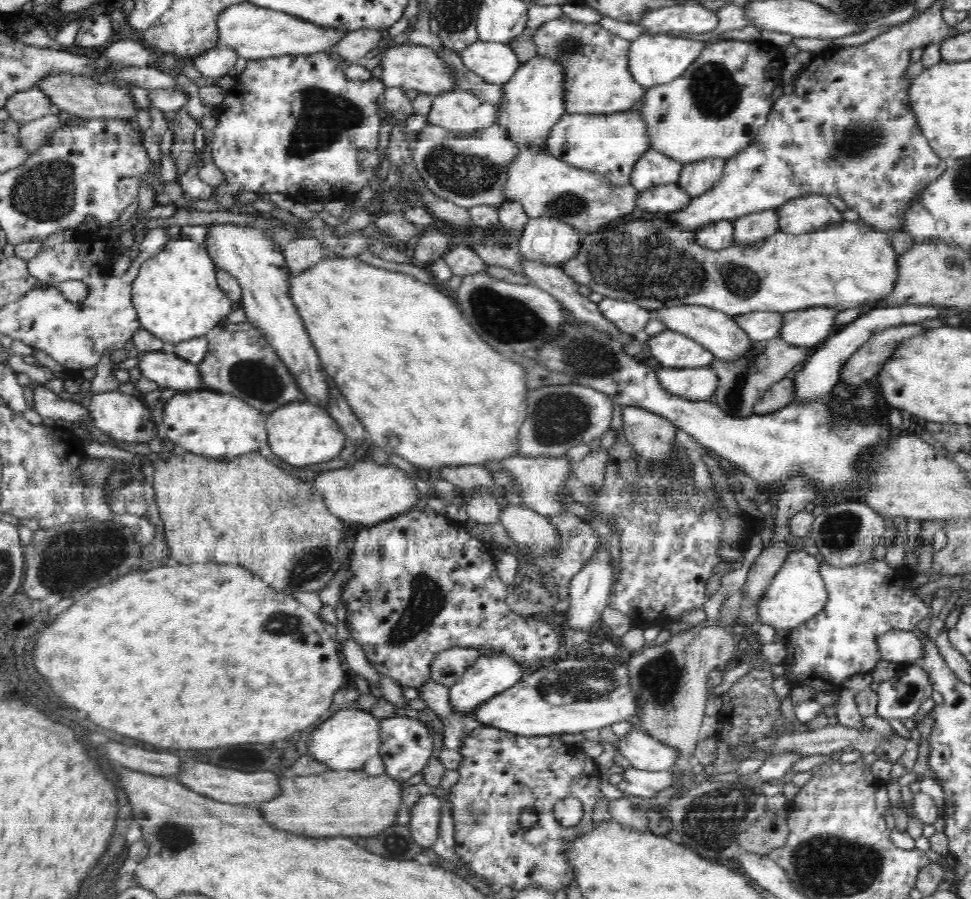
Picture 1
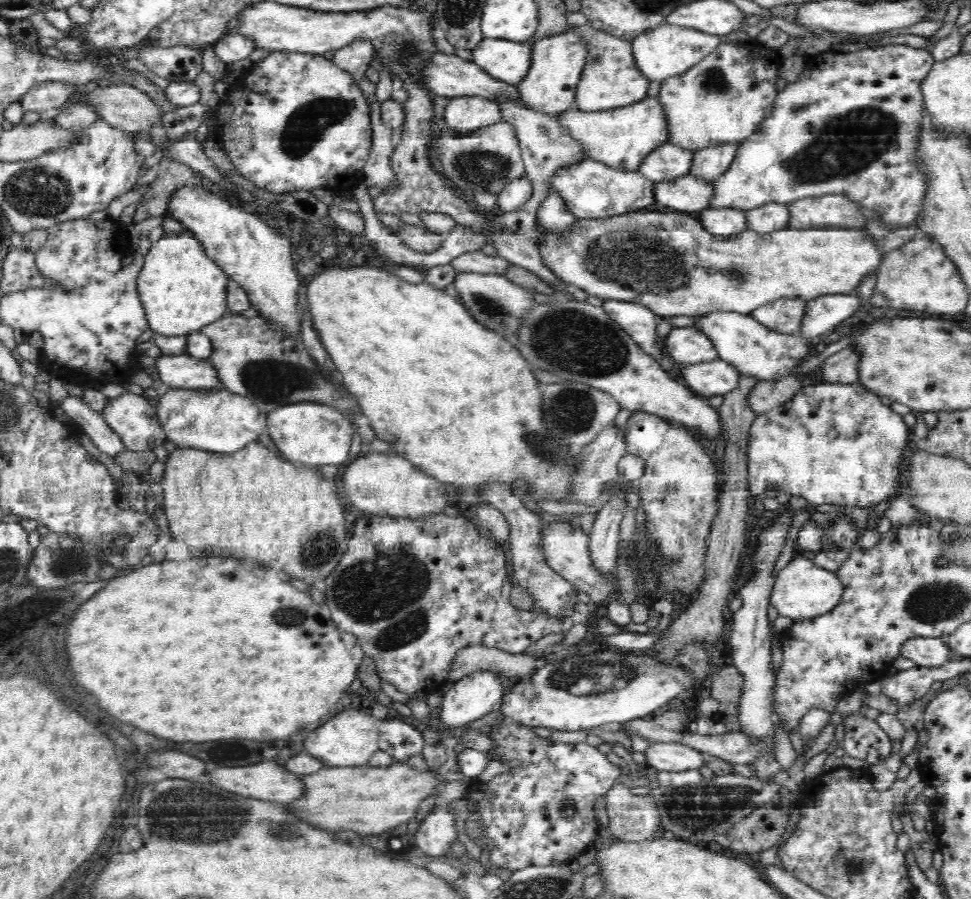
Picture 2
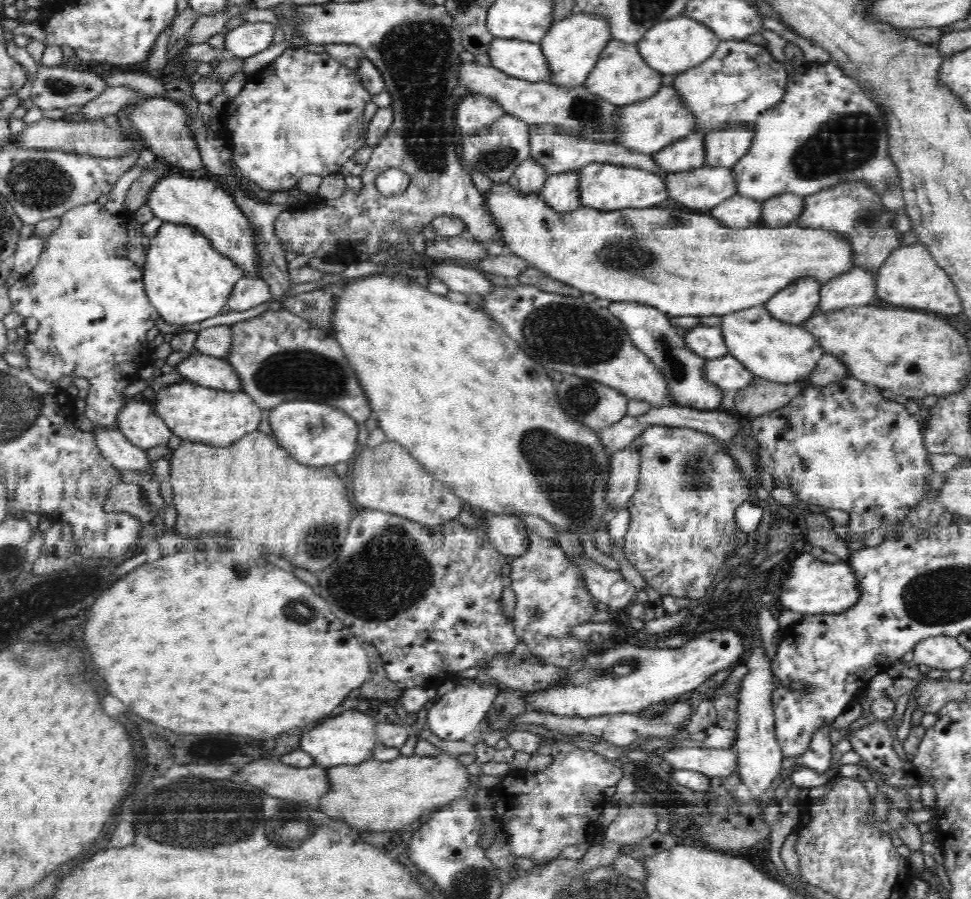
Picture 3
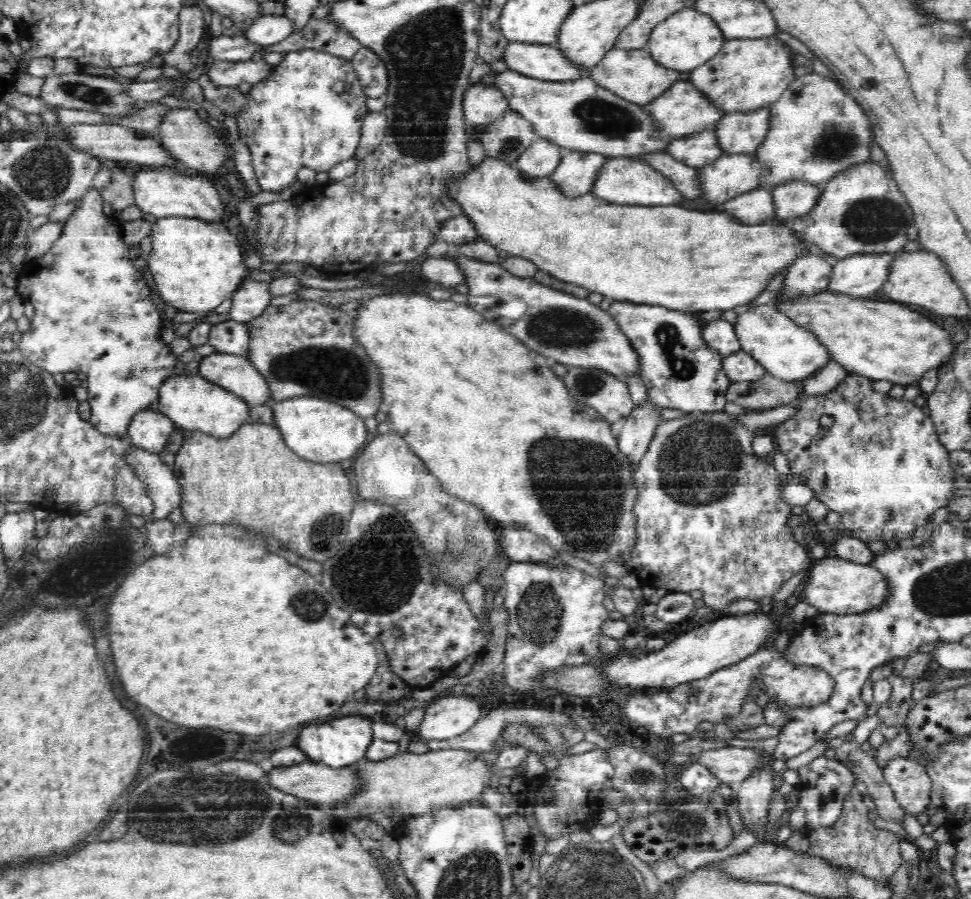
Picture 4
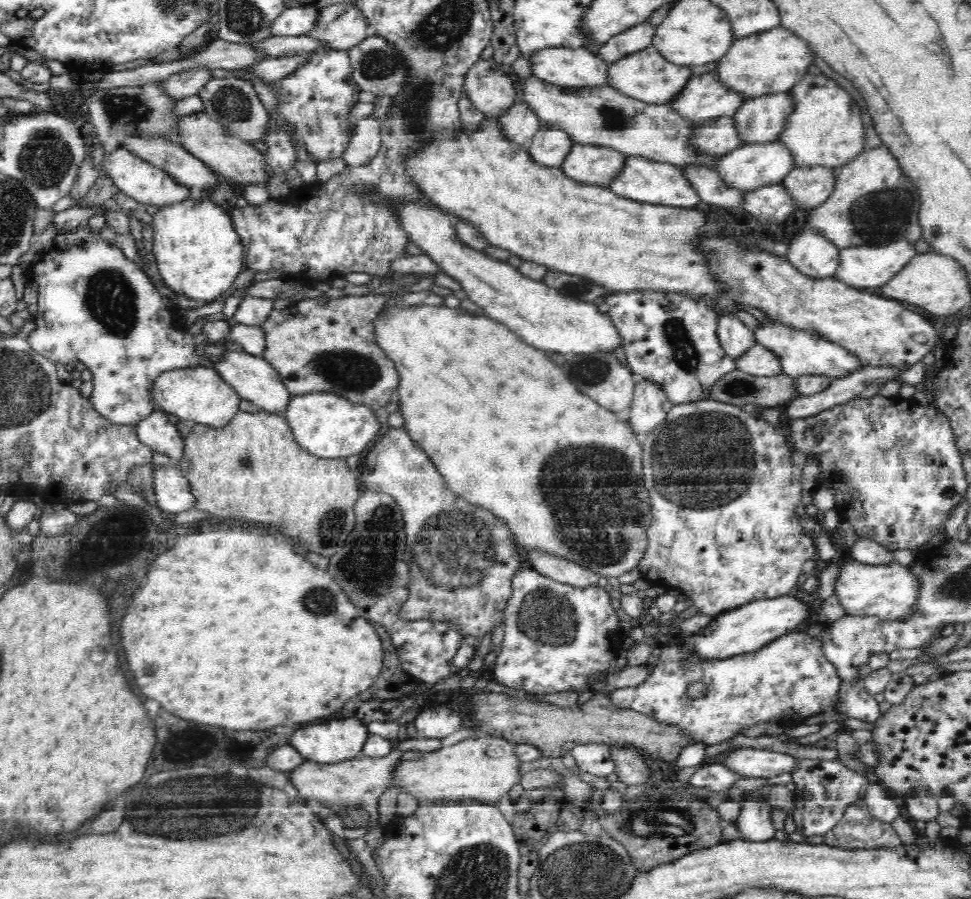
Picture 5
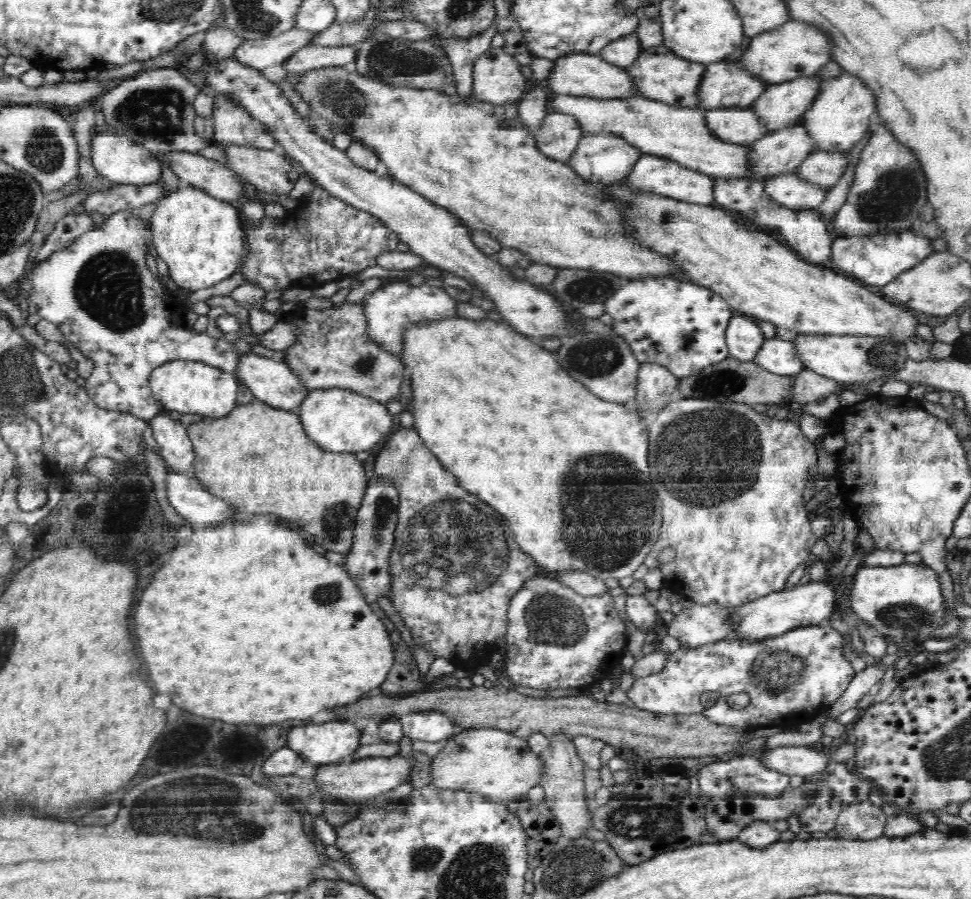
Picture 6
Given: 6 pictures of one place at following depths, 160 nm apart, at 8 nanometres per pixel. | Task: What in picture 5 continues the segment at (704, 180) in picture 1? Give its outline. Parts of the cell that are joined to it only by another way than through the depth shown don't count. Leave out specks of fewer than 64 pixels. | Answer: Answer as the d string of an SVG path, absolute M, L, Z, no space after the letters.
M791 90L747 97L735 112L746 143L768 142L784 132L797 105Z

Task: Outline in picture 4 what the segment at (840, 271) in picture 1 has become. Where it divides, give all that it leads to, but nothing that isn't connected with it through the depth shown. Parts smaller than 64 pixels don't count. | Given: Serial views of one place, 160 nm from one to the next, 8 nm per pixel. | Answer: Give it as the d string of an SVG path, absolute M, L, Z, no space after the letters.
M484 154L476 163L469 163L463 170L451 171L439 180L442 185L443 196L450 204L462 209L463 215L466 216L472 225L476 227L482 240L488 241L499 251L504 250L510 256L522 257L538 265L539 270L553 274L560 280L574 282L578 286L590 288L592 292L612 296L616 300L632 300L632 302L658 304L660 306L670 307L674 310L688 310L703 312L713 309L726 311L728 309L741 310L758 296L768 284L773 275L781 269L787 269L794 256L803 250L806 243L798 241L784 223L784 220L774 217L770 222L751 225L750 223L741 223L734 221L727 213L724 212L700 212L700 210L690 210L678 205L630 205L618 202L608 202L601 195L594 194L593 191L586 194L568 195L561 189L560 183L553 178L552 173L542 176L526 174L517 162L508 162L508 159L501 158L501 155Z

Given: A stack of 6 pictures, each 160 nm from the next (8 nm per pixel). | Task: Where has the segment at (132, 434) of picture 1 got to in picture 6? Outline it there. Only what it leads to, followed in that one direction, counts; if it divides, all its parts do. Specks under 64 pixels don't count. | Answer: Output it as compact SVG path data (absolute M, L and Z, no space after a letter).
M163 413L148 425L153 429L158 454L162 456L168 471L176 474L192 471L197 458L196 448L180 420L169 418L167 413Z

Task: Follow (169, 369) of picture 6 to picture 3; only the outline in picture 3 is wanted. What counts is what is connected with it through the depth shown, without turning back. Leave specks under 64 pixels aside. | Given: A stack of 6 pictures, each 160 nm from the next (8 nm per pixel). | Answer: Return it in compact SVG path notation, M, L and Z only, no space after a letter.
M183 378L159 390L152 401L155 414L165 420L173 435L182 440L229 446L243 435L259 429L262 408L246 392L223 391Z

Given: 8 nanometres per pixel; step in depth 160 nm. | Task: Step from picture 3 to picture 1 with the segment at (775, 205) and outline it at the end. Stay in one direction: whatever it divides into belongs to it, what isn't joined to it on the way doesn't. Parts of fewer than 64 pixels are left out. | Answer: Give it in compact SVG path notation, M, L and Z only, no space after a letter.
M775 209L755 211L734 221L732 243L752 243L779 231L778 212Z

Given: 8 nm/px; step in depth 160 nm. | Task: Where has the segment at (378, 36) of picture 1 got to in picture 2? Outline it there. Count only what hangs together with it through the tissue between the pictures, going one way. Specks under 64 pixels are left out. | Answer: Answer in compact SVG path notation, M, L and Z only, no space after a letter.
M354 41L335 50L332 59L334 64L354 78L357 86L362 89L362 92L364 91L364 95L370 102L374 101L377 88L376 81L367 76L371 71L372 54L374 54L374 45L370 44L370 41Z

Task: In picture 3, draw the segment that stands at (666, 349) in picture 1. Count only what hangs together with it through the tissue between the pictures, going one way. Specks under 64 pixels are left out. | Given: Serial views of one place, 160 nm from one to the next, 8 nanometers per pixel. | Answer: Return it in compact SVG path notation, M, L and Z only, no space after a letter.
M698 324L686 331L688 345L704 358L717 359L729 354L722 327Z

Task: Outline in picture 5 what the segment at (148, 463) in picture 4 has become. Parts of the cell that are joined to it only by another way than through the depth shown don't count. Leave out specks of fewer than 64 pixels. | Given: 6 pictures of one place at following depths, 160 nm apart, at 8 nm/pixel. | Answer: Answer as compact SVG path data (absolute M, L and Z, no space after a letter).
M176 465L154 466L157 506L169 513L194 510L197 496L192 485Z

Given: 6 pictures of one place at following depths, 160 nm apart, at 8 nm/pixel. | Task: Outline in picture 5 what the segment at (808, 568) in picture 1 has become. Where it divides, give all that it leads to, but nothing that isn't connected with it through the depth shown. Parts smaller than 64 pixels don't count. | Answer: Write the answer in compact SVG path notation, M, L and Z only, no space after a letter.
M842 558L843 569L835 586L835 594L847 614L855 617L878 617L881 621L912 621L921 613L920 600L924 586L921 575L912 566L904 566L898 562L888 565L868 565Z

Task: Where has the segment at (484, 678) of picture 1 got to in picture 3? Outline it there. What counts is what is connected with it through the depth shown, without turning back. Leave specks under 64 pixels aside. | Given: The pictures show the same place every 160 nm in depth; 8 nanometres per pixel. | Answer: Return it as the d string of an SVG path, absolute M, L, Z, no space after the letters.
M475 684L473 687L457 686L448 694L434 701L427 712L426 725L432 734L442 740L468 740L483 725L488 709L497 697L500 686Z

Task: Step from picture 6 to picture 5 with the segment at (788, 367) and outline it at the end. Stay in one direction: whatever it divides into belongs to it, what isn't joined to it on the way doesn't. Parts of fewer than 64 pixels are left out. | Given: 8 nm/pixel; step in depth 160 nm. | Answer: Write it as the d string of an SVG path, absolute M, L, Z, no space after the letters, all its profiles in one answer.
M757 342L745 355L736 359L736 366L758 376L776 376L784 373L780 354L770 346Z

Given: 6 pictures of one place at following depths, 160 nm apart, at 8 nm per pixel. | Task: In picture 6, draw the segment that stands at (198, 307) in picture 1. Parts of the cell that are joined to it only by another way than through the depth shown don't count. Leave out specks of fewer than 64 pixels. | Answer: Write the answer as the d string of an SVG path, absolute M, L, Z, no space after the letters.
M181 185L175 192L171 192L156 202L154 214L151 218L153 229L153 244L155 255L162 258L169 266L169 276L182 289L198 290L208 288L232 276L242 264L244 253L244 225L238 208L230 202L214 198L214 195L200 186Z

